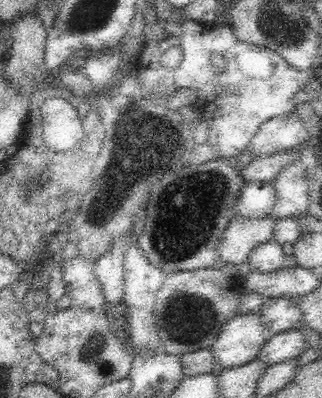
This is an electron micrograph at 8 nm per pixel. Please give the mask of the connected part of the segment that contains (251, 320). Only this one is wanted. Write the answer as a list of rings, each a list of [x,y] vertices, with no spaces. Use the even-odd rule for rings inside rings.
[[[238,313],[218,330],[211,349],[214,362],[222,368],[242,366],[256,359],[260,348],[272,336],[272,331],[264,327],[260,313]]]

